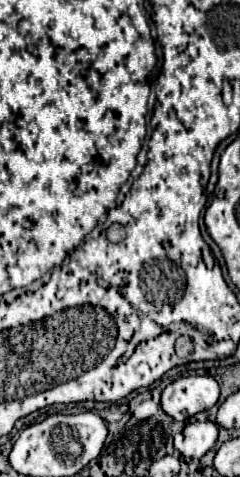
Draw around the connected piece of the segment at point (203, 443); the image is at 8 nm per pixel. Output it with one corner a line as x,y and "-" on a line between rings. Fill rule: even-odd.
192,422
186,424
180,438
174,438
174,448
184,456
192,458
206,454
218,440
218,426
214,422

